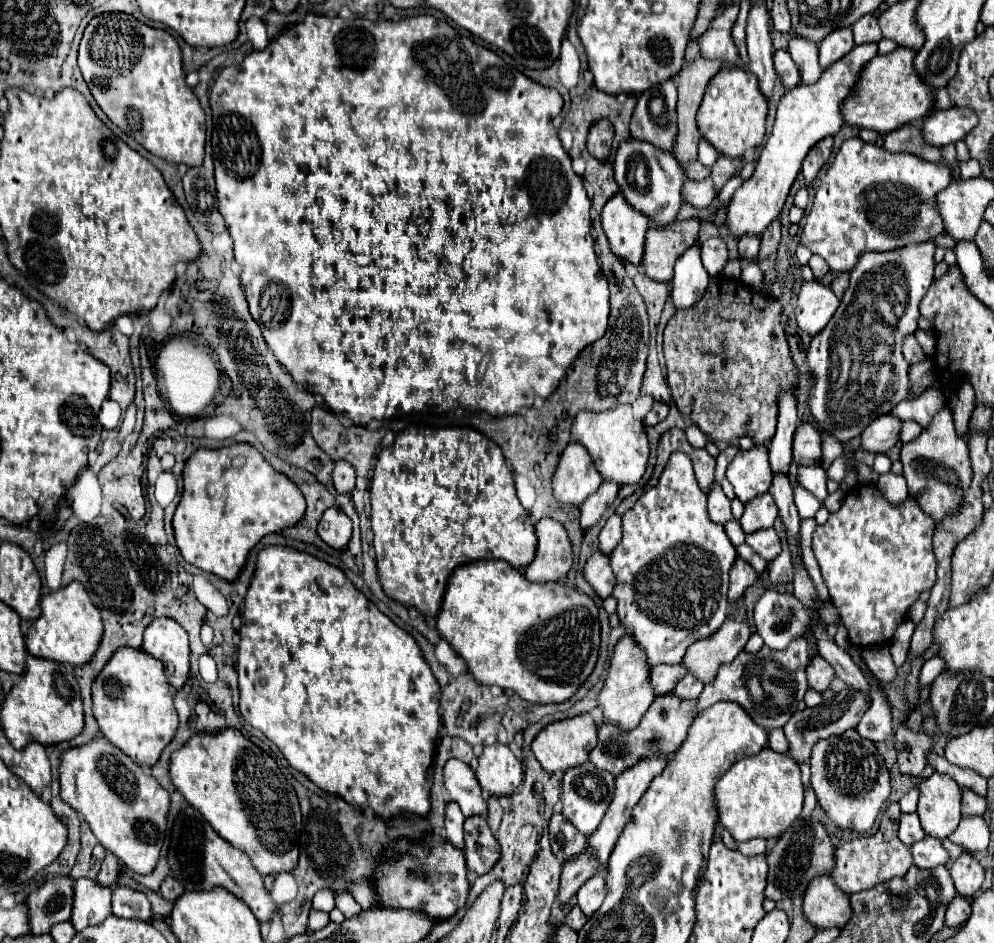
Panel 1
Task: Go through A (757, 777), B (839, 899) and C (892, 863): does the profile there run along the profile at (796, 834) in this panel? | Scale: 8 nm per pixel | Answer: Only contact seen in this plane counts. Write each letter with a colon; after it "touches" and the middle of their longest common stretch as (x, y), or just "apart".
A: touches (787, 829)
B: touches (813, 879)
C: touches (834, 859)

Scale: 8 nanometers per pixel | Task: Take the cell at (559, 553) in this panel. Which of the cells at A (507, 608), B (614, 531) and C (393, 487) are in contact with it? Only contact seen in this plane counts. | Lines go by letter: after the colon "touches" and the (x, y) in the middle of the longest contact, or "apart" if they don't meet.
A: touches (537, 581)
B: apart
C: touches (536, 546)

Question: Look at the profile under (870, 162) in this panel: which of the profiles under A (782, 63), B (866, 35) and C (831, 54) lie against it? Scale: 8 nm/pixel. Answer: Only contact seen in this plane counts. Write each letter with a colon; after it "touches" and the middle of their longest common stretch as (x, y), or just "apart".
A: apart
B: apart
C: apart

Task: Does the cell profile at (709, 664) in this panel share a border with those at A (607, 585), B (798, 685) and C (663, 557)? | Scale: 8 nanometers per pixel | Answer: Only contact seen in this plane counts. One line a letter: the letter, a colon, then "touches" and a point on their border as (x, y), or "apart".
A: apart
B: touches (721, 666)
C: touches (705, 636)

